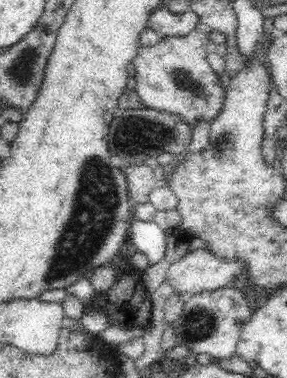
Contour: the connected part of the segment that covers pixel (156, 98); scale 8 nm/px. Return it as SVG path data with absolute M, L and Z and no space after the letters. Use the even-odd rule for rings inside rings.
M197 28L180 37L162 37L158 44L150 47L140 46L132 63L136 68L136 92L146 108L164 111L167 114L180 113L180 119L190 125L196 117L213 121L221 111L224 89L218 83L206 54L208 32ZM202 113L202 115L200 115Z

